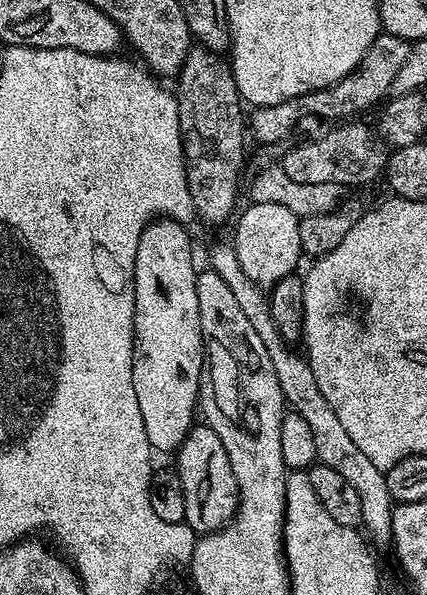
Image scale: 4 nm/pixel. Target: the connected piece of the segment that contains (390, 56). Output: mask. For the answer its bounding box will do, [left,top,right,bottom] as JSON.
[249,32,411,145]

